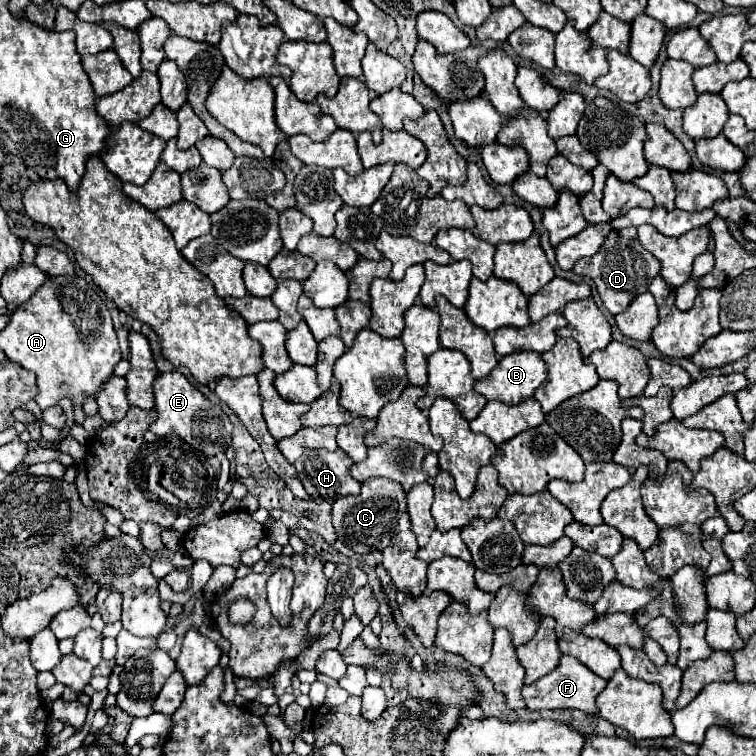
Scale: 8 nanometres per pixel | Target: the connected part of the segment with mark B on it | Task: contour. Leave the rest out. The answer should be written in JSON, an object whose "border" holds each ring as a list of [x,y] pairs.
{"border":[[[515,351],[505,355],[495,369],[475,381],[475,391],[487,401],[517,405],[533,397],[535,389],[545,381],[545,361],[533,351]]]}

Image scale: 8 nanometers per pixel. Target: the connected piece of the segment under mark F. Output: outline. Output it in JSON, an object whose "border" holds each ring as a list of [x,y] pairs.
{"border":[[[563,655],[561,663],[557,669],[535,681],[533,685],[523,687],[523,701],[531,711],[541,711],[541,709],[579,709],[589,715],[597,713],[595,707],[595,697],[605,689],[607,681],[589,671],[583,663],[579,663],[575,657]]]}

